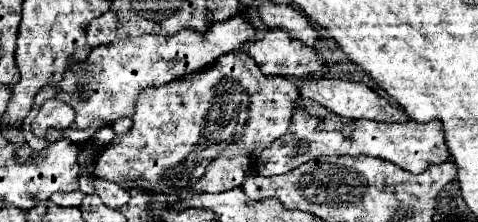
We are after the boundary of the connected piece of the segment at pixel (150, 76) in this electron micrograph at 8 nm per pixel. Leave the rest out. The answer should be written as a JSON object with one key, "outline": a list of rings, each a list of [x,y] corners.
{"outline":[[[240,16],[230,18],[228,22],[214,22],[212,26],[206,26],[204,32],[198,30],[180,30],[178,34],[172,34],[164,38],[162,34],[140,34],[140,36],[128,36],[120,38],[120,42],[110,42],[108,46],[100,44],[92,48],[88,58],[84,62],[72,62],[68,70],[64,72],[62,80],[58,84],[44,86],[36,98],[34,106],[22,124],[22,132],[26,138],[26,144],[34,150],[42,150],[48,146],[48,140],[36,138],[30,130],[30,120],[38,114],[40,106],[46,98],[60,98],[66,104],[70,104],[76,110],[76,120],[66,132],[64,138],[72,142],[84,142],[90,138],[90,134],[98,126],[108,126],[116,118],[132,116],[136,96],[148,88],[148,86],[162,86],[174,78],[182,78],[186,74],[192,74],[196,70],[202,70],[204,66],[212,64],[218,56],[240,50],[246,40],[254,40],[254,28]]]}

